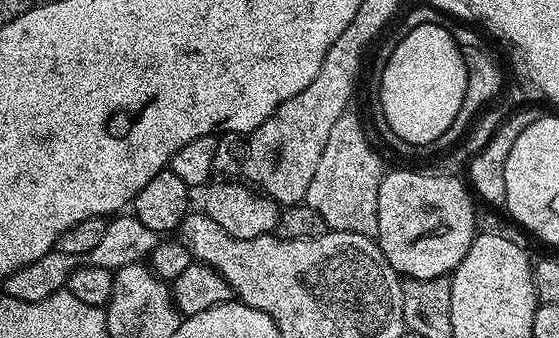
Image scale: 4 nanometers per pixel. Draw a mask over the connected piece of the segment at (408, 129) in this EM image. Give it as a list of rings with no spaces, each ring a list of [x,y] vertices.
[[[416,25],[393,50],[389,62],[380,71],[380,77],[380,98],[390,131],[414,143],[426,143],[428,139],[434,139],[450,119],[454,119],[458,103],[462,103],[462,83],[466,83],[462,48],[452,39],[448,28]]]

